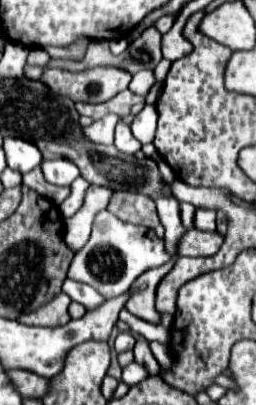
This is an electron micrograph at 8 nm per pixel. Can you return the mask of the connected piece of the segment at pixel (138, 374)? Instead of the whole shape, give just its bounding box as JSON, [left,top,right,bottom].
[122,362,148,386]

